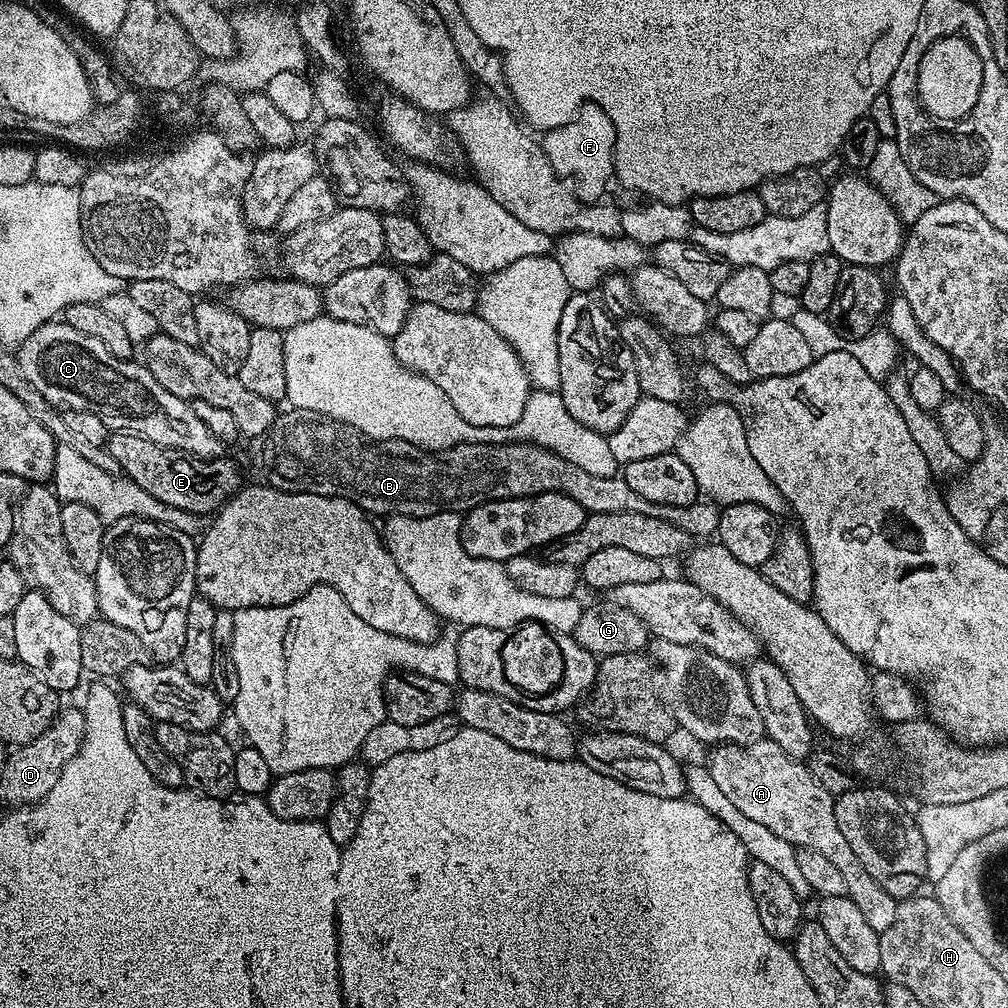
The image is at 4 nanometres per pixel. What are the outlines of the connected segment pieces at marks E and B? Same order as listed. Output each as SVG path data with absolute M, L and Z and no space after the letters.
M119 430L109 435L106 447L114 458L117 469L127 479L142 486L146 494L158 498L158 502L166 502L166 506L186 510L197 518L203 518L207 512L215 513L242 487L240 472L228 458L203 460L174 448L163 448L132 432Z
M292 408L288 413L277 415L276 421L272 423L270 431L259 441L260 444L260 464L264 467L267 483L273 488L280 488L284 492L309 492L310 494L322 494L323 496L345 496L350 502L354 502L364 512L375 514L375 512L384 512L383 514L399 514L402 516L433 516L439 512L455 512L457 514L466 514L471 508L477 508L480 504L485 504L488 500L507 500L514 496L537 496L543 492L557 492L558 494L566 494L570 498L574 498L574 502L578 502L578 506L584 508L585 513L591 514L614 514L615 512L629 512L630 514L647 514L650 518L662 518L666 522L670 522L674 526L678 526L682 530L686 530L690 538L696 536L704 536L700 538L708 538L708 536L717 531L720 526L721 509L715 503L709 502L707 499L697 499L696 503L690 506L662 506L654 502L646 502L646 498L642 498L634 490L630 490L630 486L626 486L626 482L619 475L607 476L606 478L598 478L598 474L586 474L586 470L582 470L582 466L574 466L574 462L566 462L566 458L562 458L558 454L554 454L550 450L546 450L537 444L527 442L509 442L506 444L459 444L453 448L446 450L438 450L437 452L427 452L425 448L414 446L405 440L393 440L391 438L366 438L354 426L350 426L346 422L338 422L334 418L330 418L326 414L318 414L313 408L310 410L302 410L301 408Z

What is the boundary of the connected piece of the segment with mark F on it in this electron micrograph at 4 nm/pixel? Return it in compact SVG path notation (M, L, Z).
M585 103L570 122L549 129L541 144L556 174L566 180L576 180L574 191L581 203L597 203L605 195L606 182L613 179L615 171L616 127L600 106Z

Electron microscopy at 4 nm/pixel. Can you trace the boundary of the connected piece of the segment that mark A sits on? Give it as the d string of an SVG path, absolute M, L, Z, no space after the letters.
M767 738L753 744L722 744L713 747L711 752L712 757L706 760L708 773L737 810L742 810L746 818L766 826L766 830L774 830L774 834L778 834L778 838L782 838L787 844L796 848L813 848L818 850L818 854L830 858L830 862L834 862L834 866L842 870L847 895L858 906L858 910L862 910L866 922L870 922L870 926L874 926L878 933L890 930L898 902L890 894L886 894L886 890L882 890L882 886L878 886L878 882L874 882L870 874L866 874L862 862L858 862L858 854L854 854L854 850L850 850L849 844L846 843L846 838L842 838L842 830L838 830L838 822L834 818L836 801L828 793L826 786L818 786L814 774L810 774L807 763L791 760L786 750L782 750L782 746Z

